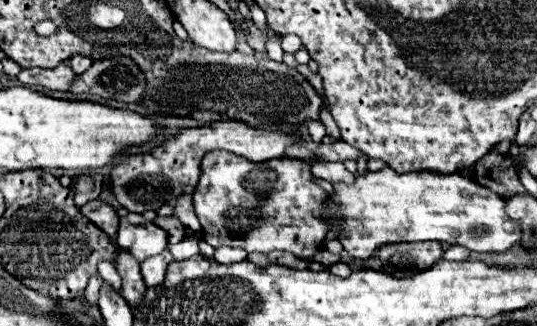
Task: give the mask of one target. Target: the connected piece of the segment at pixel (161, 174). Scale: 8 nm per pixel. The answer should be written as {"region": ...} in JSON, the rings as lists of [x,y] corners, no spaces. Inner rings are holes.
{"region":[[[214,122],[196,128],[180,130],[176,136],[160,142],[150,152],[126,154],[110,172],[110,188],[128,212],[144,214],[148,210],[158,212],[164,204],[174,204],[180,194],[192,194],[200,178],[200,162],[210,150],[228,150],[250,162],[264,162],[284,156],[286,146],[300,144],[296,134],[282,134],[270,130],[258,130],[244,122]]]}

